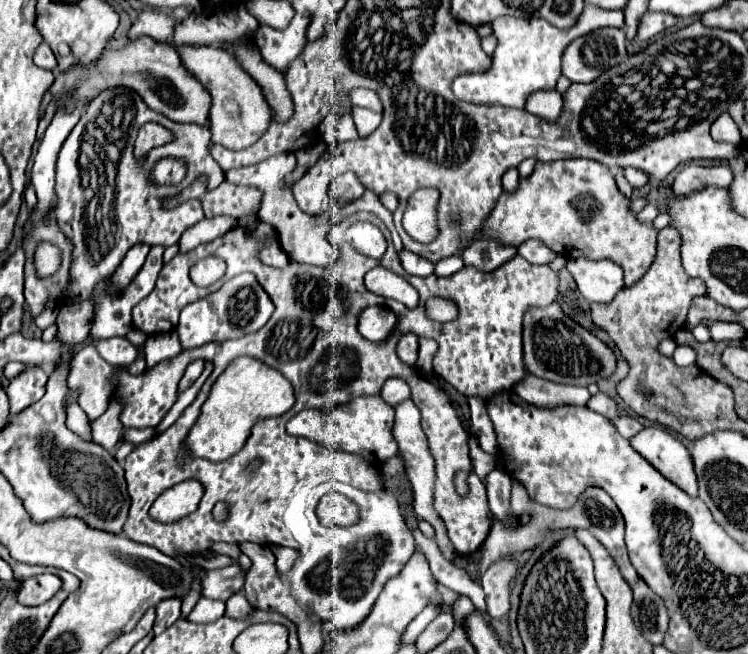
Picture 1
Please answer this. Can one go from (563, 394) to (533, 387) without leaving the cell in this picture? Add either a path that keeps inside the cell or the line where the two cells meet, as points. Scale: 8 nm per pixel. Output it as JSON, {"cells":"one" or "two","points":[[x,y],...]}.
{"cells":"one","points":[[546,400]]}

